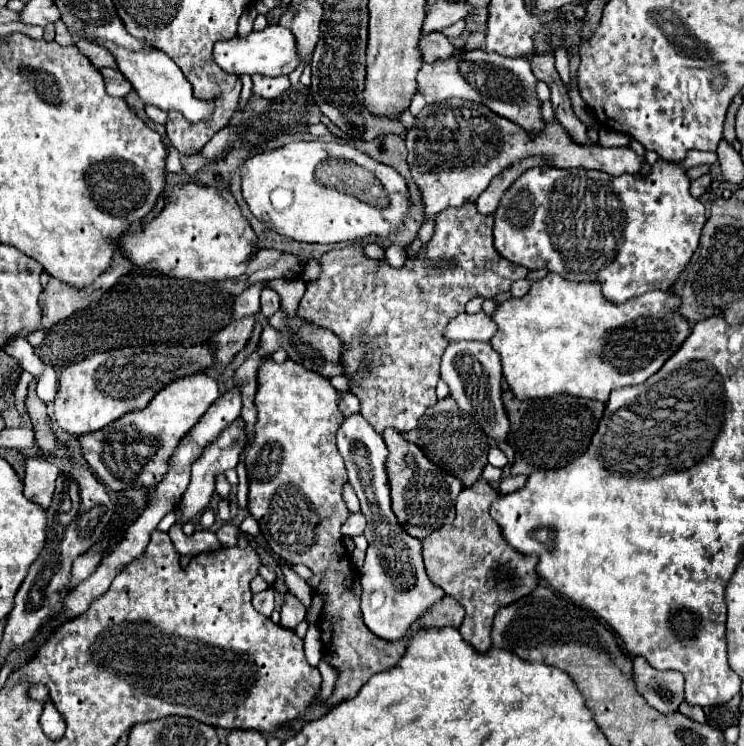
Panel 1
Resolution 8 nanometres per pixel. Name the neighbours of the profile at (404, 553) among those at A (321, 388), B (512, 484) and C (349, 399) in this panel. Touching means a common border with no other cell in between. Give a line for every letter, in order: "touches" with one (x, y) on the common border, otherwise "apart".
A: touches (363, 620)
B: apart
C: touches (351, 413)

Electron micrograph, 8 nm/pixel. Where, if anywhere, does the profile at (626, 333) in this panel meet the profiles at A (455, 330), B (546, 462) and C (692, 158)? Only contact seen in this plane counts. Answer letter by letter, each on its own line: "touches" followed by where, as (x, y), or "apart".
A: touches (495, 325)
B: touches (555, 395)
C: apart

